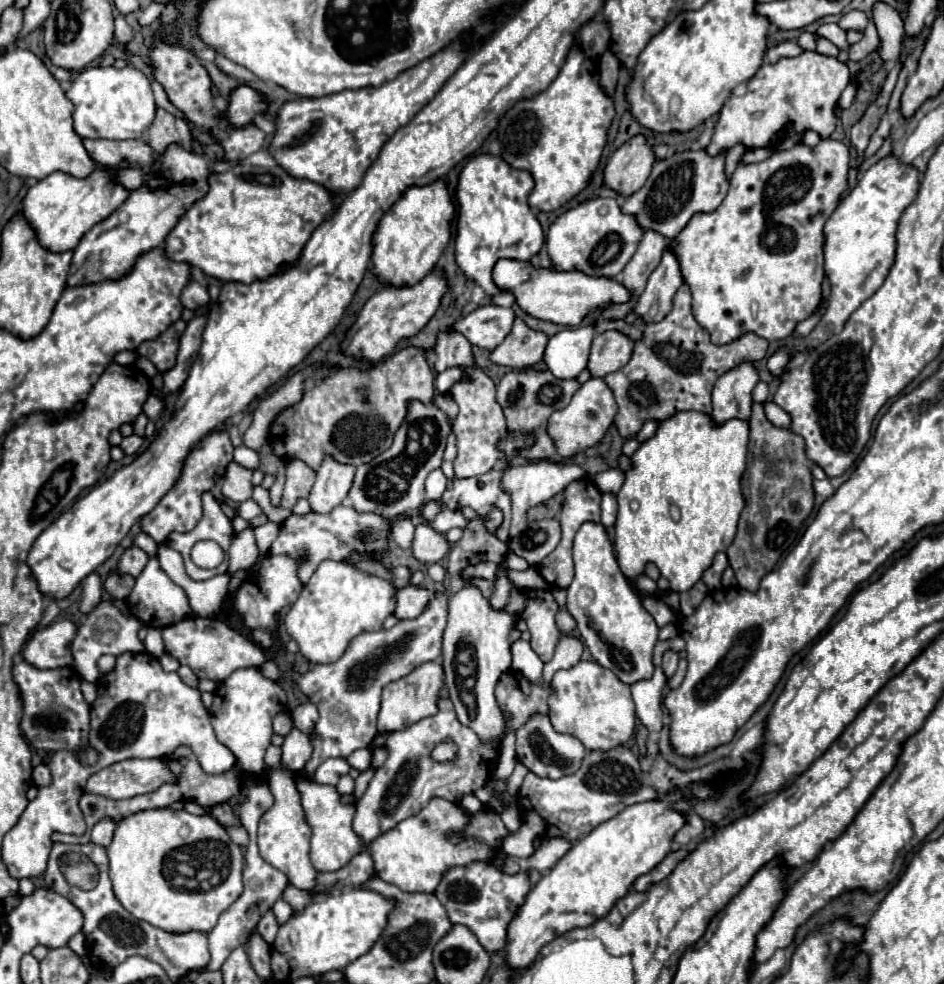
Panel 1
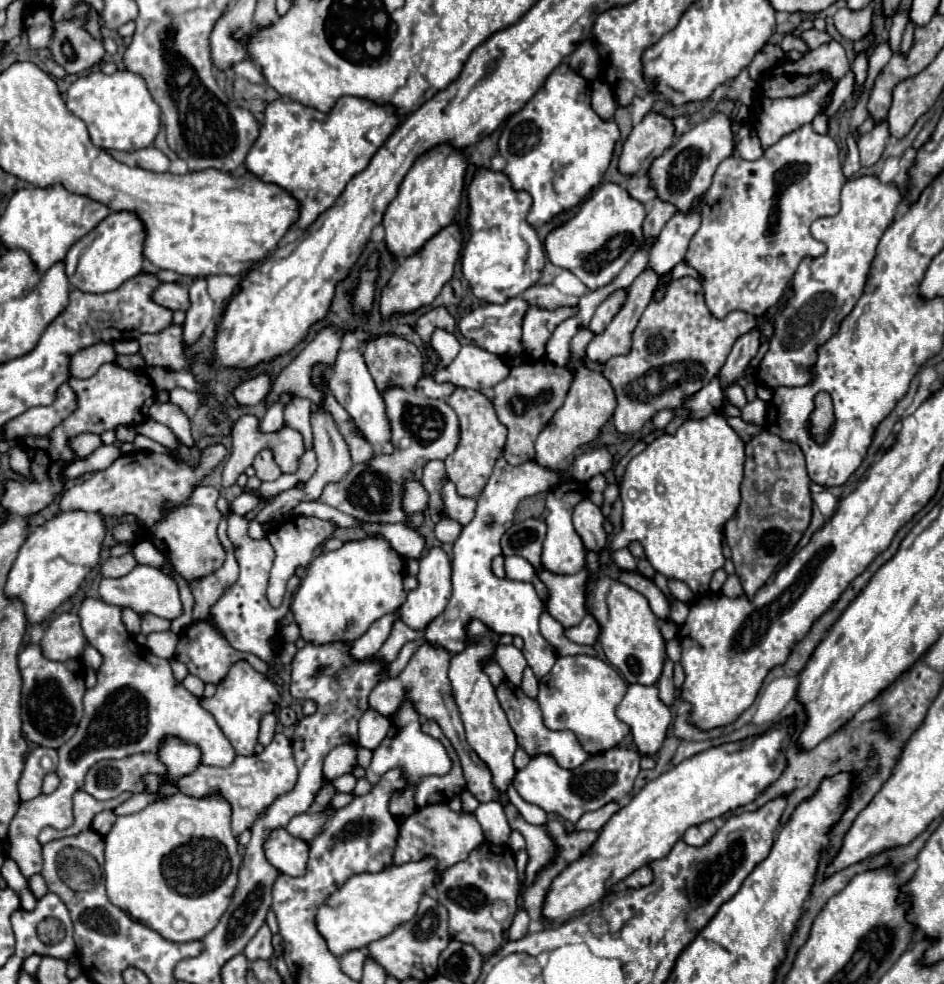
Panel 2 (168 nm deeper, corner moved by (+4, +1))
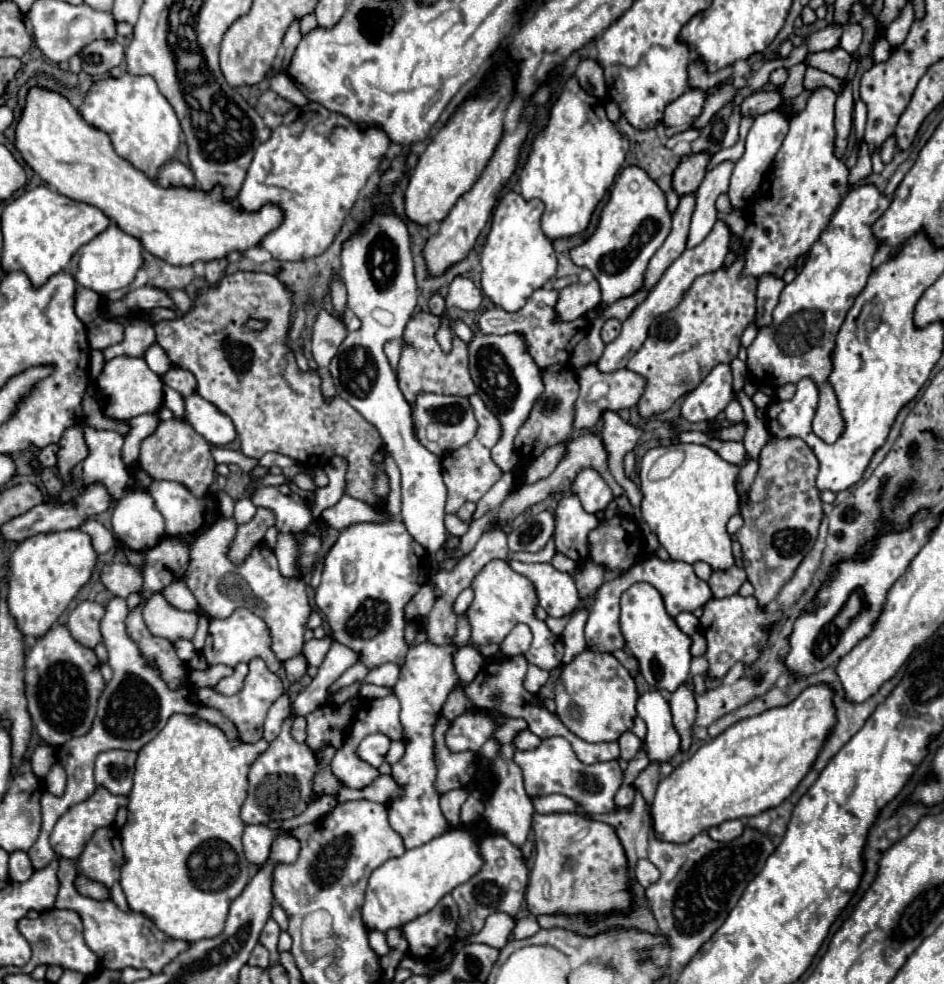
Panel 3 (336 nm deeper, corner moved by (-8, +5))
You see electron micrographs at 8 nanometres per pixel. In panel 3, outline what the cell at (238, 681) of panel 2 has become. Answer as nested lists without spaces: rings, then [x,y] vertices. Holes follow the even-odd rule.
[[[252,659],[250,661],[250,673],[246,677],[246,683],[244,683],[244,689],[236,695],[220,695],[216,693],[214,689],[210,687],[202,687],[202,689],[196,689],[196,697],[202,705],[206,707],[214,707],[218,709],[224,717],[228,717],[234,727],[238,729],[238,735],[242,741],[246,743],[254,743],[258,739],[262,739],[262,725],[264,725],[264,719],[266,719],[266,713],[270,709],[270,705],[284,693],[284,685],[282,681],[266,667],[266,663],[262,659]]]

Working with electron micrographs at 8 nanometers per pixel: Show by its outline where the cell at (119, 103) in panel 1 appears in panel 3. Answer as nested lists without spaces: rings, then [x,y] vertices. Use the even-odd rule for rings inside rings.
[[[122,75],[122,77],[108,77],[96,81],[84,97],[84,105],[80,109],[86,123],[92,127],[108,133],[116,153],[132,163],[136,169],[146,173],[152,181],[162,165],[176,159],[180,147],[180,121],[166,101],[166,97],[158,91],[158,85],[152,77],[142,75]]]

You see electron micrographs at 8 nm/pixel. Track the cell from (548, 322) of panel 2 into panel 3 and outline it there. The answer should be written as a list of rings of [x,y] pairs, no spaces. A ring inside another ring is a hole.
[[[592,279],[590,283],[572,283],[560,291],[560,299],[556,303],[558,319],[572,321],[586,315],[600,303],[600,289],[598,281]]]

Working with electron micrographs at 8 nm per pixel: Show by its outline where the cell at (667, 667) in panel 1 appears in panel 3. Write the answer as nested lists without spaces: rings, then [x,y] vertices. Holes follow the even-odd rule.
[[[680,685],[672,697],[670,697],[670,709],[674,717],[674,727],[678,729],[678,735],[682,737],[680,751],[688,751],[692,745],[692,725],[696,719],[696,701],[694,693],[688,689],[688,685]]]

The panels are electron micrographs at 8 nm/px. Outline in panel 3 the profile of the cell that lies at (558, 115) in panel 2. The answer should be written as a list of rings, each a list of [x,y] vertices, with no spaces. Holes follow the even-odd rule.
[[[570,77],[550,109],[548,125],[544,131],[538,131],[532,153],[520,171],[522,197],[526,201],[540,199],[546,207],[542,231],[550,241],[580,235],[588,229],[594,209],[624,163],[626,151],[628,139],[606,117],[604,105],[588,95],[576,77]]]

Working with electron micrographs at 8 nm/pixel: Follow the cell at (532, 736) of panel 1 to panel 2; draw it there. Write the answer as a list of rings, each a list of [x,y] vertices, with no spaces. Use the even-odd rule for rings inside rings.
[[[502,681],[496,693],[498,693],[500,705],[502,705],[502,709],[504,709],[506,717],[508,717],[508,723],[510,723],[510,727],[512,727],[514,733],[516,733],[518,745],[520,745],[530,757],[550,755],[550,757],[554,757],[554,761],[556,761],[562,769],[576,769],[576,767],[580,767],[580,765],[590,757],[590,753],[586,753],[586,751],[582,749],[582,745],[578,743],[578,739],[576,739],[574,733],[548,729],[548,727],[542,723],[542,713],[540,713],[540,707],[538,707],[536,699],[526,697],[520,687],[516,687],[516,685],[508,683],[508,681]]]

